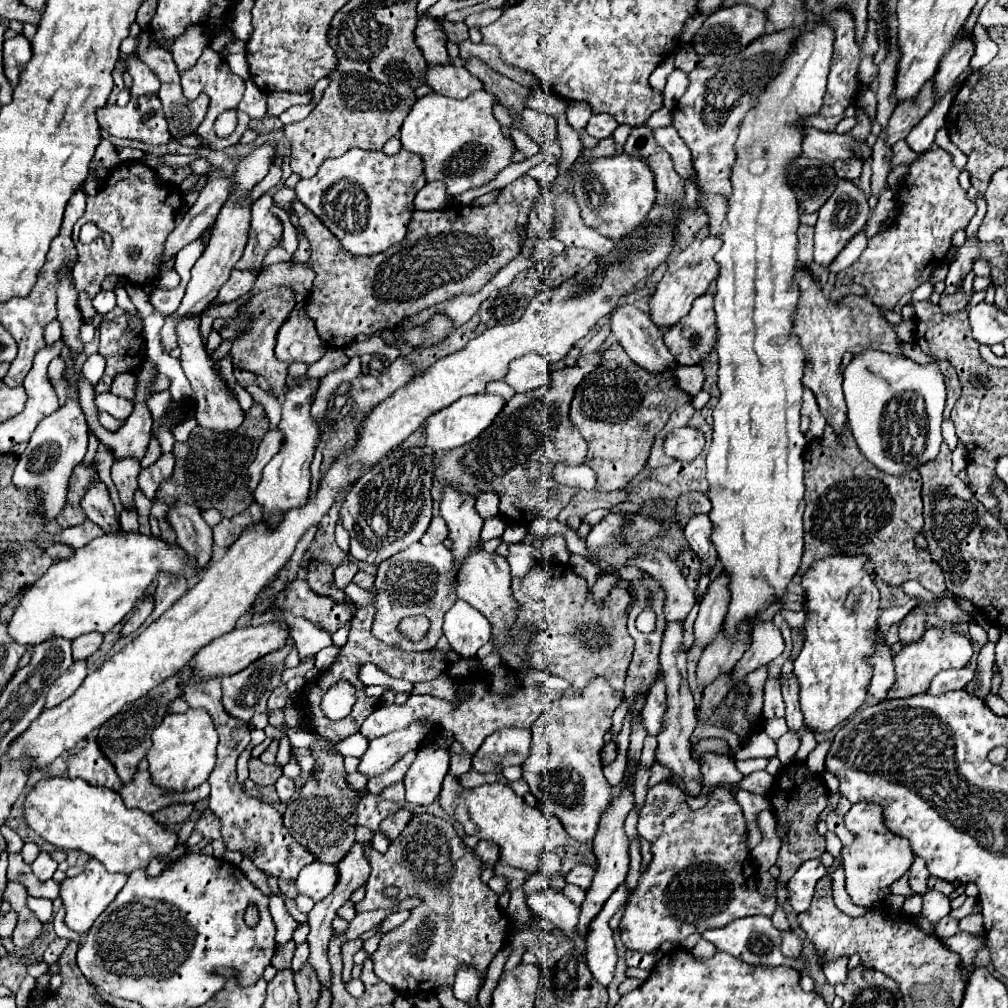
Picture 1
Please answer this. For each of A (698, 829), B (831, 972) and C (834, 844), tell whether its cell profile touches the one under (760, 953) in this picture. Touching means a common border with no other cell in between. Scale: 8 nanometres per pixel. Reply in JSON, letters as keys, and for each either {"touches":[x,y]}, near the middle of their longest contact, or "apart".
{"A":{"touches":[736,919]},"B":"apart","C":"apart"}

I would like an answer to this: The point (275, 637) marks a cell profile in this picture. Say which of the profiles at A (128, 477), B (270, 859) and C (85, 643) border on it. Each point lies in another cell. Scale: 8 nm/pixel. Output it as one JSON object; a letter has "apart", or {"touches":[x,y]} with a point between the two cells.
{"A":"apart","B":{"touches":[205,678]},"C":"apart"}

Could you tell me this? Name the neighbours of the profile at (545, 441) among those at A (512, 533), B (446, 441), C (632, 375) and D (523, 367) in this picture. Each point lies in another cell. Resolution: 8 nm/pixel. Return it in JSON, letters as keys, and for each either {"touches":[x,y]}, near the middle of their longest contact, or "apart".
{"A":{"touches":[519,524]},"B":{"touches":[476,437]},"C":{"touches":[569,408]},"D":{"touches":[527,390]}}

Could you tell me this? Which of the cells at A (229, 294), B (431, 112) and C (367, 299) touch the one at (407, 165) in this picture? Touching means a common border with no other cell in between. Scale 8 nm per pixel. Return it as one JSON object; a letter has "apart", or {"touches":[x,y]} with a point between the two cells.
{"A":"apart","B":{"touches":[421,159]},"C":{"touches":[339,239]}}

